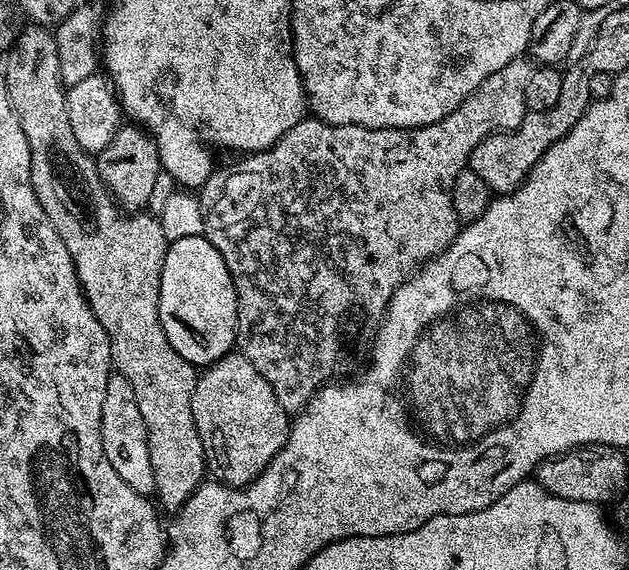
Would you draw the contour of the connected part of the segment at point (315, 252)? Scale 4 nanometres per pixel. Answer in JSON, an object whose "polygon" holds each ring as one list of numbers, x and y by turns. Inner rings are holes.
{"polygon":[[527,56,515,57,502,71,494,71,490,79,483,81,457,109,450,111,446,119,429,125,419,125,416,129,367,129,361,125,327,125,324,121,305,119,299,121,290,131,283,133,274,142,271,149,262,153,245,156,240,169,226,170,217,168,205,180,198,190,202,215,204,216,203,236,222,255,226,267,232,276,236,292,236,344,235,348,243,353,254,367,274,387,274,395,285,413,295,415,303,410,304,404,326,383,344,379,353,372,355,361,363,362,369,356,372,340,384,321,384,310,388,308,392,293,404,281,407,281,419,266,436,257,446,248,462,228,457,219,452,202,454,179,468,164,470,151,482,143,492,133,506,133,517,129,522,123,526,107,526,86,534,68]]}

